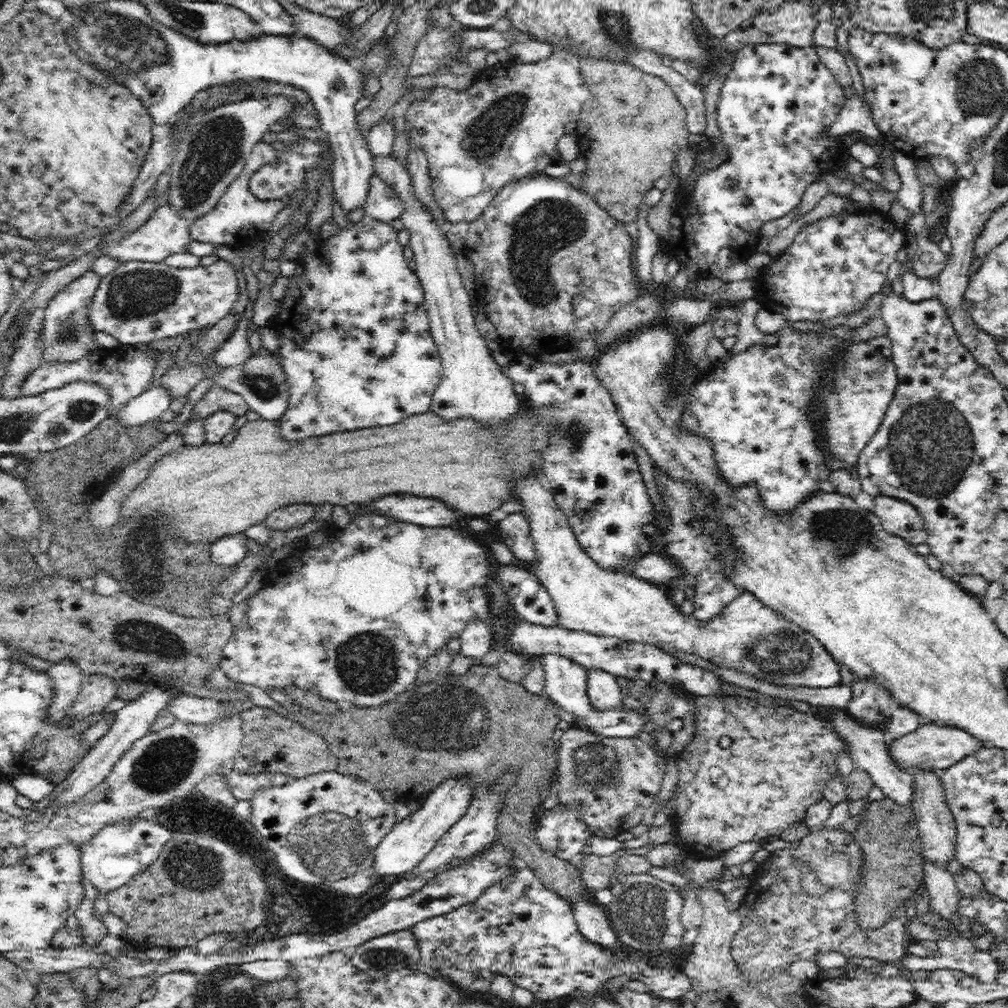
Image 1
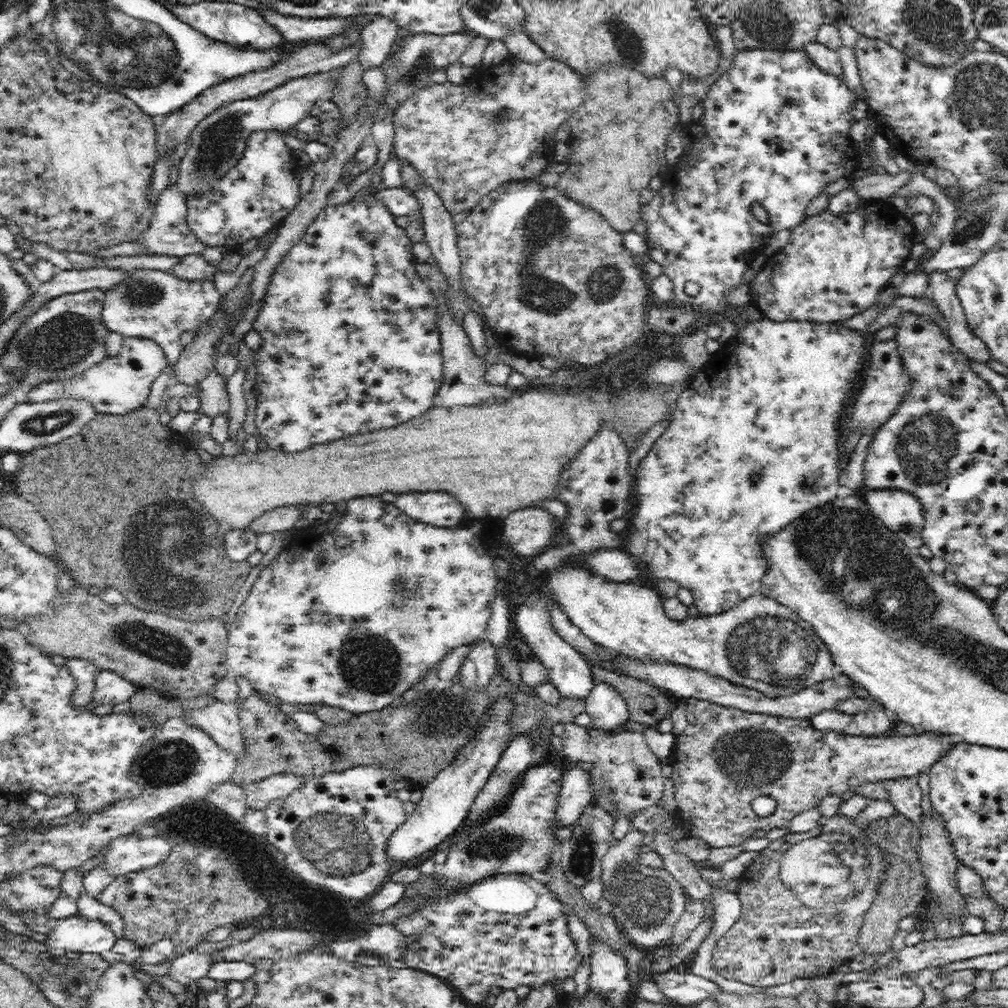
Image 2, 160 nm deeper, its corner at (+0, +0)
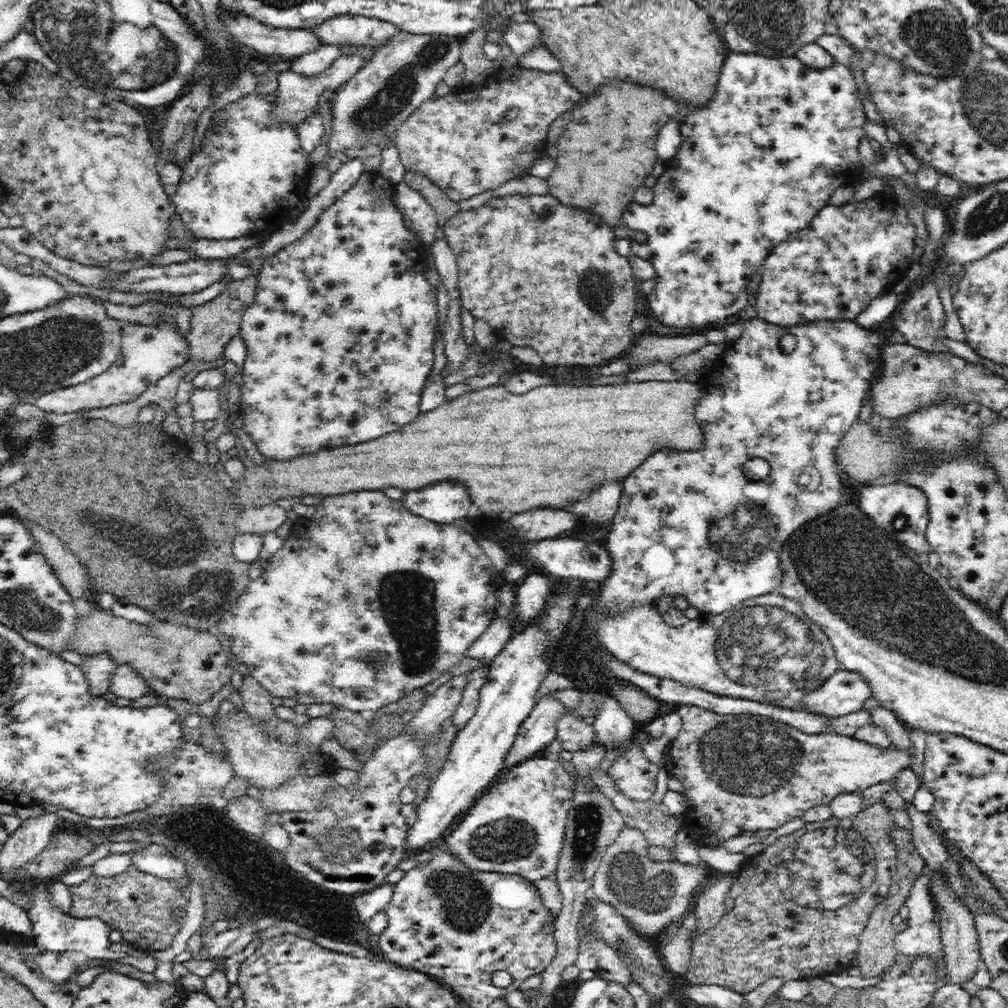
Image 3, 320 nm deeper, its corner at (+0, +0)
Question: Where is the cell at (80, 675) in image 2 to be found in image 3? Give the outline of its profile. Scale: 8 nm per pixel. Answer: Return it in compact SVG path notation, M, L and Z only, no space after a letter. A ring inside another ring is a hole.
M107 655L84 656L78 666L87 681L89 694L98 697L107 692L109 677L117 667Z

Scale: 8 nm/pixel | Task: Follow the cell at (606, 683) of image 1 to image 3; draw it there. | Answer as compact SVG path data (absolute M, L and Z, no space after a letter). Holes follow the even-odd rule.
M602 693L604 698L598 706L593 728L597 738L607 748L617 747L622 744L622 740L628 740L634 735L634 720L630 714L622 707L622 703L612 695Z

